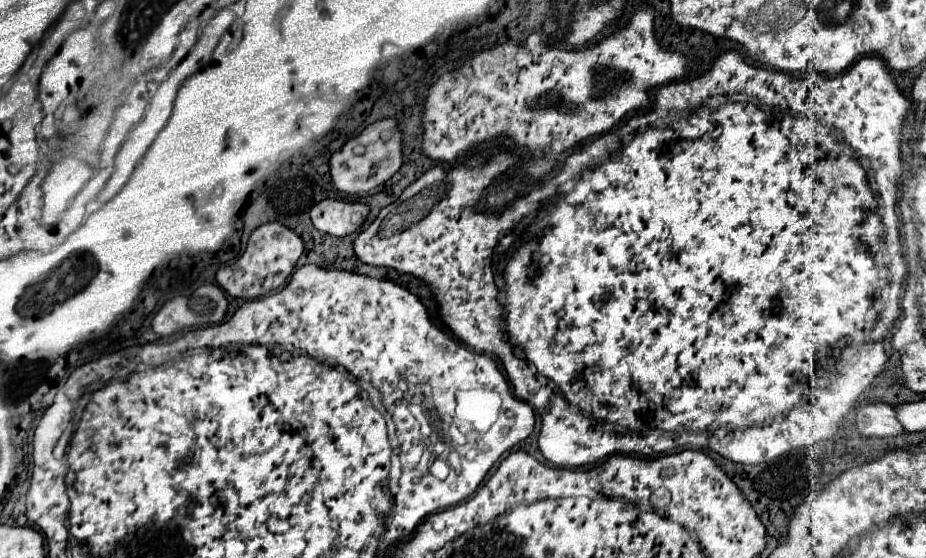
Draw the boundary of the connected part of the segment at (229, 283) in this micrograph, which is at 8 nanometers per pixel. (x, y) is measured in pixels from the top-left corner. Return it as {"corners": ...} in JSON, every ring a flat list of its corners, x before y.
{"corners":[[272,222,272,224,262,224,258,226,250,238,248,238,248,246,246,252,234,262,234,264,226,264,216,272,216,280,218,284,236,298,258,298,264,294,262,282,266,276,274,276,278,280,278,286,284,284,284,280,290,276,290,272,294,270,300,254,304,250,304,244,300,240,300,236,296,232,292,232,290,228]]}

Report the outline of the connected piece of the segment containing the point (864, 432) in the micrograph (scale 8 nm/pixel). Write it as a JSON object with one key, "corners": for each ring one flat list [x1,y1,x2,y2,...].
{"corners":[[868,404,856,414,856,430,864,438,886,438,902,432,894,408,888,404]]}

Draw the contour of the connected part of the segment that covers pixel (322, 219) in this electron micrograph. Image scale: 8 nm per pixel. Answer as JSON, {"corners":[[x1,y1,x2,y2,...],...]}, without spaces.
{"corners":[[322,200,310,210,312,224,330,236,346,236,360,228,368,216,368,206,360,202]]}

